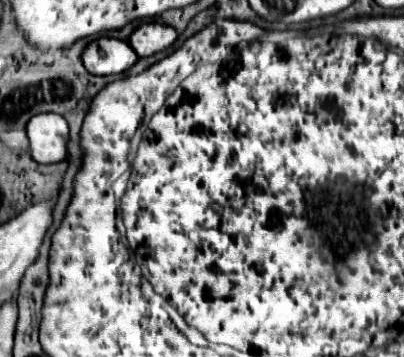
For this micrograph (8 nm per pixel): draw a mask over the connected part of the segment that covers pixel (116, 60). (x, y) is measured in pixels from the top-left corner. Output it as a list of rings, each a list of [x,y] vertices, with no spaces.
[[[100,37],[88,43],[82,53],[82,63],[92,75],[120,75],[138,59],[126,41],[114,37]]]

